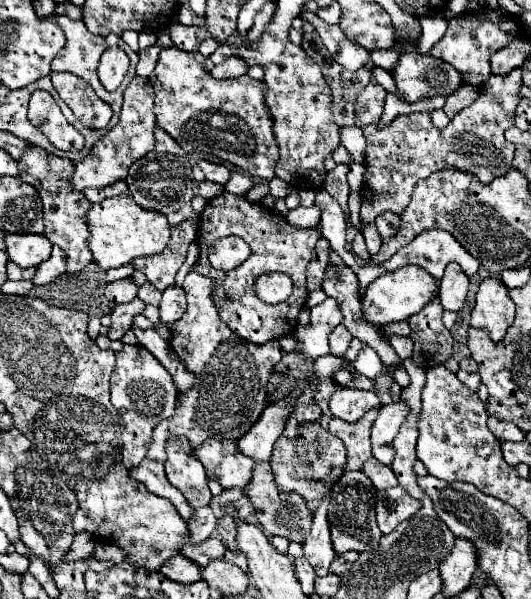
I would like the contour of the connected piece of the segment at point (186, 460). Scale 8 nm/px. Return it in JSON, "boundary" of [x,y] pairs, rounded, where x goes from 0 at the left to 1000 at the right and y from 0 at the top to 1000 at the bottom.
{"boundary":[[[322,730],[311,743],[315,753],[315,793],[352,836],[375,850],[394,840],[397,820],[390,813],[382,773],[363,760],[363,746],[352,730]]]}

